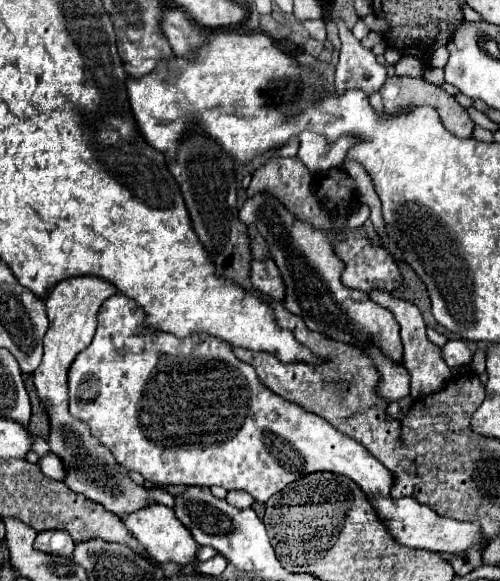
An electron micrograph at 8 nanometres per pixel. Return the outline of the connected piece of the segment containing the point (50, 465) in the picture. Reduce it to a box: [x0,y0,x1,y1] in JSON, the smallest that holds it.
[38,452,64,480]

